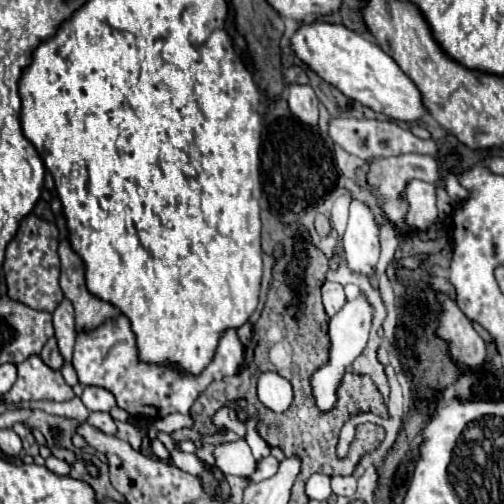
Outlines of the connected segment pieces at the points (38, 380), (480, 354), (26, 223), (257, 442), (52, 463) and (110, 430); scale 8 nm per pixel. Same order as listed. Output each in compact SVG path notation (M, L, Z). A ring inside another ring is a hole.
M39 355L31 356L17 365L17 378L8 394L2 396L4 402L22 400L72 400L74 392L64 382L60 372L50 370Z
M438 294L438 298L444 304L444 312L438 320L438 336L448 342L448 350L452 354L458 352L458 362L466 366L482 364L486 358L486 342L478 336L456 302L452 302L444 294Z
M30 214L20 222L18 234L12 238L10 246L6 248L4 260L4 274L8 284L8 296L34 308L53 313L56 306L64 300L62 290L58 286L60 276L60 260L58 260L58 228L52 222L40 220L38 216Z
M250 420L250 422L246 424L246 428L248 428L246 442L248 442L248 446L250 446L250 450L252 450L254 458L256 458L256 462L260 462L260 460L264 460L264 458L270 454L270 446L268 446L268 444L260 438L260 434L256 432L256 420Z
M50 456L50 458L46 460L46 468L52 470L52 472L56 472L56 474L68 474L68 472L70 472L70 470L68 470L68 464L66 464L64 460L56 458L56 456Z
M90 412L86 422L90 426L102 430L104 434L116 434L116 424L114 424L114 420L112 420L112 416L108 412Z

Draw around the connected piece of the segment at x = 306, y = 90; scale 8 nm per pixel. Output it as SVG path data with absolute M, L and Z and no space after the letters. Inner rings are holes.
M288 84L288 106L306 124L318 122L318 98L310 84Z

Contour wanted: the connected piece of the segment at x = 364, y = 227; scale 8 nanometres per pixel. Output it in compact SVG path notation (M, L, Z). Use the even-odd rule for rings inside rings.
M360 202L350 204L350 218L344 232L344 250L348 268L356 274L370 276L380 256L378 244L378 226L368 210Z

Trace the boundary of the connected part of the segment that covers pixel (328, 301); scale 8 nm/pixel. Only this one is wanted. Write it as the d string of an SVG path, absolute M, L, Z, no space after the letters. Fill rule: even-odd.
M326 282L322 286L322 302L326 308L326 314L332 318L336 312L342 310L342 306L346 304L346 296L344 296L344 288L336 282Z

